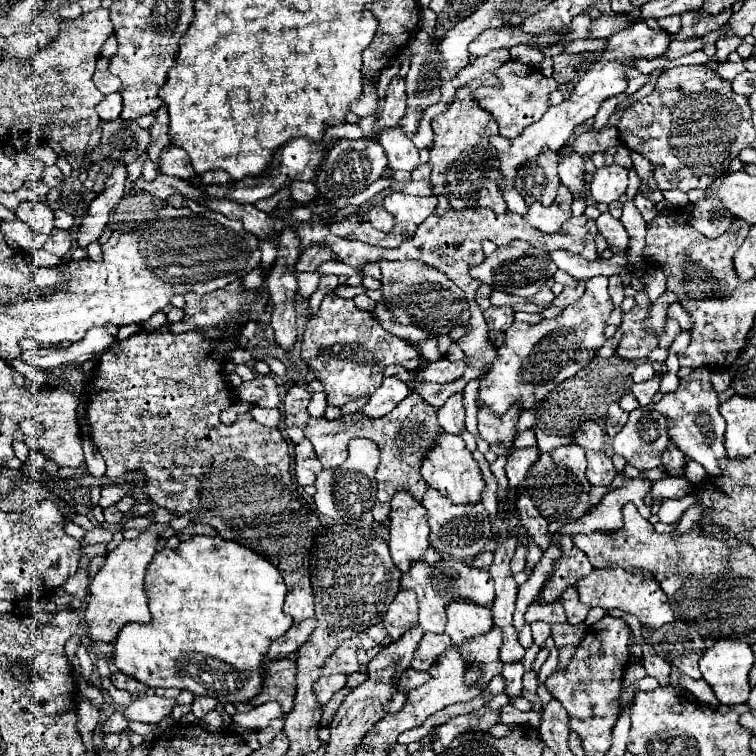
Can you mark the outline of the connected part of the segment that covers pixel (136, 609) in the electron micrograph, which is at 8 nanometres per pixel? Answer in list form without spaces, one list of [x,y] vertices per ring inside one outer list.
[[[140,533],[132,541],[124,539],[116,549],[112,549],[106,555],[106,561],[104,561],[102,569],[92,577],[88,603],[86,603],[86,613],[84,613],[84,619],[88,623],[88,637],[90,639],[112,643],[116,639],[118,631],[126,623],[130,623],[130,621],[150,623],[152,617],[150,617],[150,611],[148,611],[148,595],[146,595],[146,589],[144,589],[144,579],[146,579],[146,573],[148,573],[148,563],[152,561],[152,557],[156,553],[156,549],[154,549],[156,543],[158,543],[158,535]]]

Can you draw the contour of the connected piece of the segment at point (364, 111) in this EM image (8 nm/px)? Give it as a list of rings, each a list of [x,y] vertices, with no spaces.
[[[364,77],[364,93],[360,95],[358,103],[352,105],[354,113],[358,117],[368,117],[378,109],[378,91],[376,91],[376,83],[368,77]]]

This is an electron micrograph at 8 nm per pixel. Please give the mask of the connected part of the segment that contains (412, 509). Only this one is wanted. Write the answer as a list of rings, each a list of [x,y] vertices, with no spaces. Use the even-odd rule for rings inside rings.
[[[396,493],[390,501],[390,555],[402,575],[410,571],[414,561],[420,561],[430,547],[428,523],[424,507],[408,493]]]

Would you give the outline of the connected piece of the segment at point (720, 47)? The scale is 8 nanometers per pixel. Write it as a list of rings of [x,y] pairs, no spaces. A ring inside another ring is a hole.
[[[722,35],[718,41],[716,41],[716,59],[720,59],[720,61],[726,61],[728,59],[728,55],[732,53],[732,51],[736,51],[736,47],[742,43],[742,39],[740,37],[736,37],[736,35]]]

